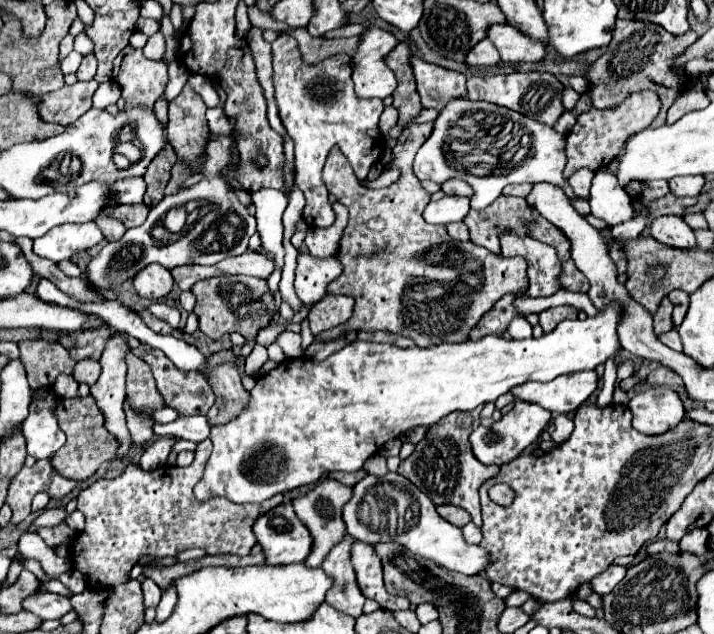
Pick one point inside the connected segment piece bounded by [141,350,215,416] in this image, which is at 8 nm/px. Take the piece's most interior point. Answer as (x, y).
(188, 392)

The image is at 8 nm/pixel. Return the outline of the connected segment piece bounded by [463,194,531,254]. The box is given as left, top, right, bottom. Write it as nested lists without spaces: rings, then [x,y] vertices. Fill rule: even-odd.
[[[499,196],[493,204],[483,210],[469,210],[465,216],[465,226],[471,232],[471,242],[491,250],[493,254],[501,254],[499,232],[503,228],[513,228],[517,234],[527,234],[525,222],[531,220],[531,208],[525,198],[515,196]]]

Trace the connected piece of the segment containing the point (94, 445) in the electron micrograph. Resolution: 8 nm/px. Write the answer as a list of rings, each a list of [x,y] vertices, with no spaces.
[[[87,396],[87,398],[73,398],[73,400],[55,400],[55,418],[61,426],[61,430],[67,434],[67,442],[51,456],[51,464],[59,474],[63,474],[69,480],[85,480],[95,470],[111,460],[117,454],[119,440],[105,428],[105,418],[101,410],[97,408],[97,402]]]

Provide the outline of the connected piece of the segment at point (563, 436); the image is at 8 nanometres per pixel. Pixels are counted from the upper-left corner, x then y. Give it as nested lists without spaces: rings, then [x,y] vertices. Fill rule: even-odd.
[[[557,416],[553,420],[553,426],[555,428],[553,428],[551,438],[553,438],[555,444],[563,444],[571,436],[571,432],[573,432],[573,420],[567,418],[567,416]]]

